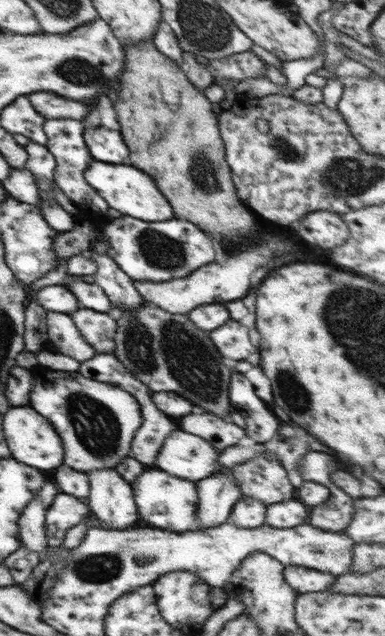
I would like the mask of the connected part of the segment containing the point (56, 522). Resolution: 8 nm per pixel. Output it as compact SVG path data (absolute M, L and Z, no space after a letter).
M57 493L45 517L44 527L48 546L59 547L67 530L84 522L90 515L90 511L84 500L65 493Z

